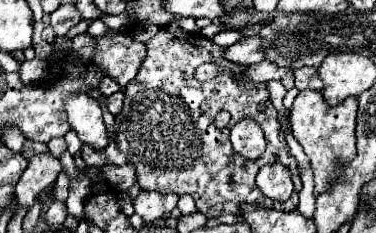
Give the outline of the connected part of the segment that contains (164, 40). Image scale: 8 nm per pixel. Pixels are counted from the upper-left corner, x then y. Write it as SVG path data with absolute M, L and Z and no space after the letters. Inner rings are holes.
M169 21L145 45L147 61L143 61L143 67L139 67L135 79L131 79L131 83L127 83L123 91L123 111L117 115L115 121L117 139L111 139L109 147L103 151L95 151L93 147L83 145L81 157L85 165L105 167L133 163L137 167L137 183L141 185L141 189L191 195L197 203L197 211L207 217L237 213L241 203L295 211L301 191L299 167L295 157L287 149L281 125L277 121L277 111L269 103L265 83L235 83L233 73L243 71L243 67L225 61L221 57L225 51L223 47L215 45L211 39L183 31L177 21ZM201 61L215 63L219 67L219 75L209 81L197 81L195 69L201 65ZM221 109L231 113L231 121L227 127L217 129L213 125L213 119ZM245 117L251 117L261 125L267 141L265 153L255 161L245 161L233 151L229 141L231 127ZM267 163L281 163L291 171L295 189L289 201L273 203L255 185L259 169Z

